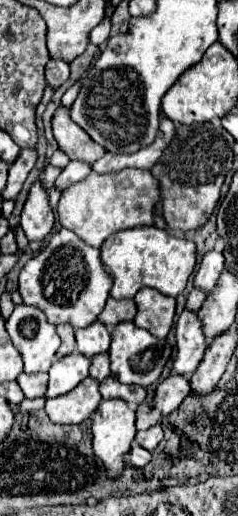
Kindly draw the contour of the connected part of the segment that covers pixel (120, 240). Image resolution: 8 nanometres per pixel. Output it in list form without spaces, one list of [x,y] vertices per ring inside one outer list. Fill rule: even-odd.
[[[137,226],[109,236],[101,246],[101,262],[113,278],[111,296],[117,300],[133,298],[143,286],[155,288],[165,296],[179,296],[197,262],[197,246],[185,238],[175,238],[155,226]]]

